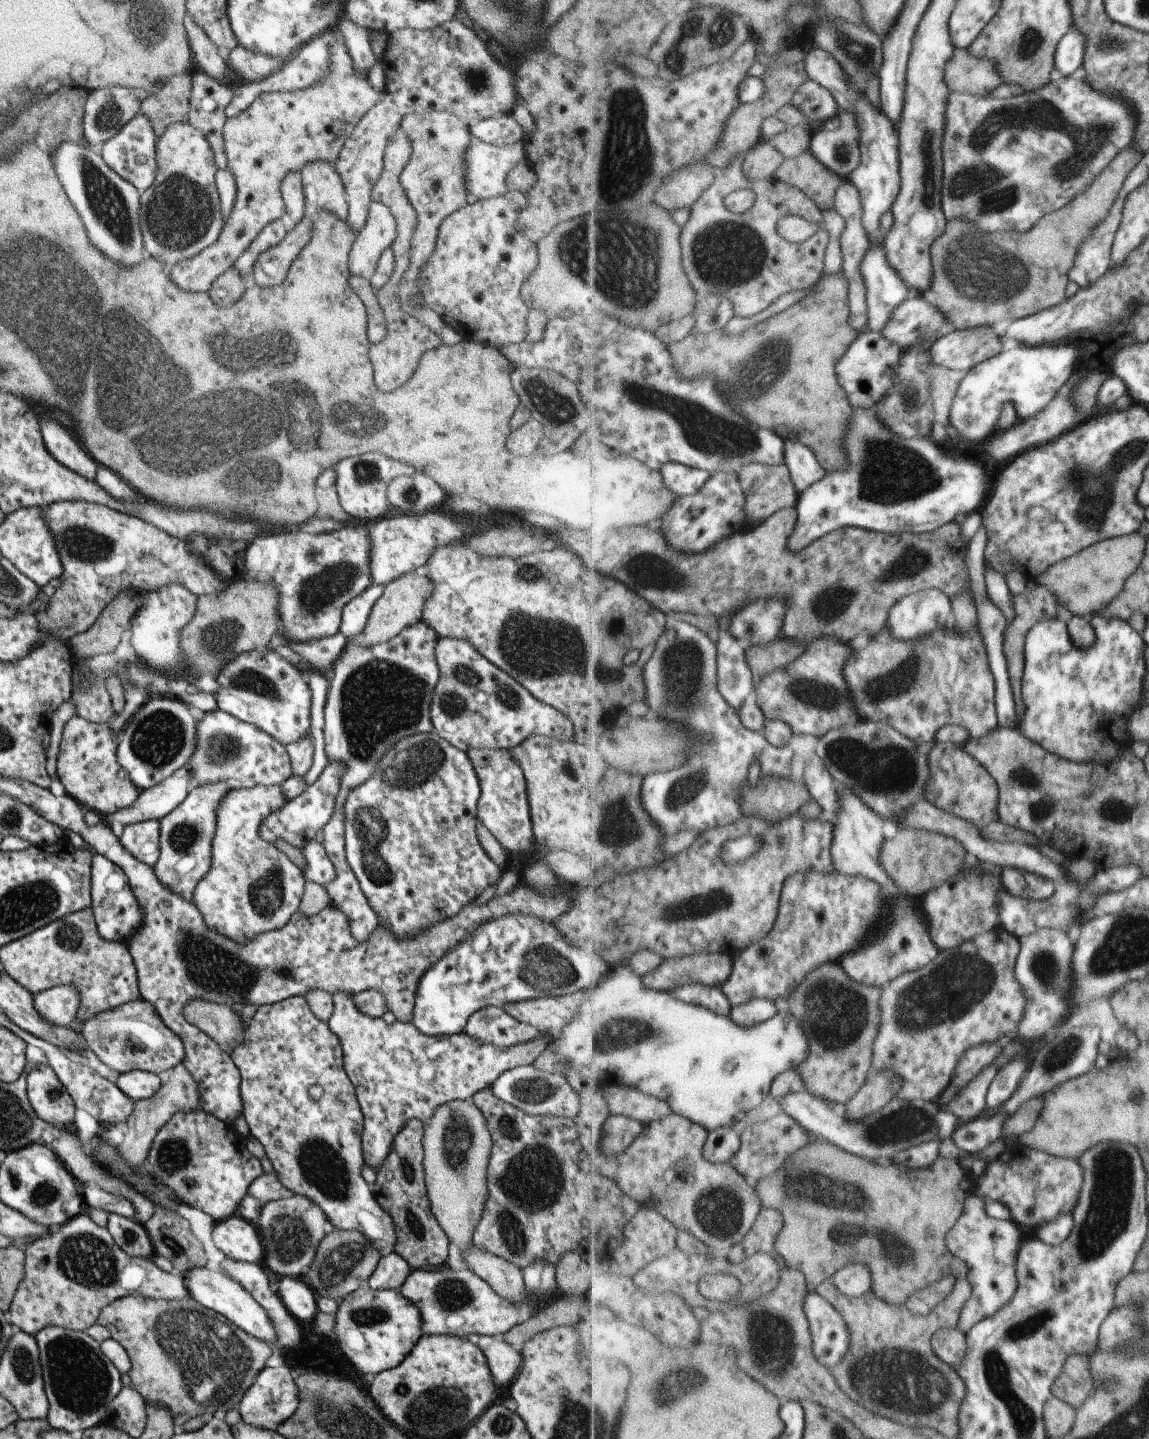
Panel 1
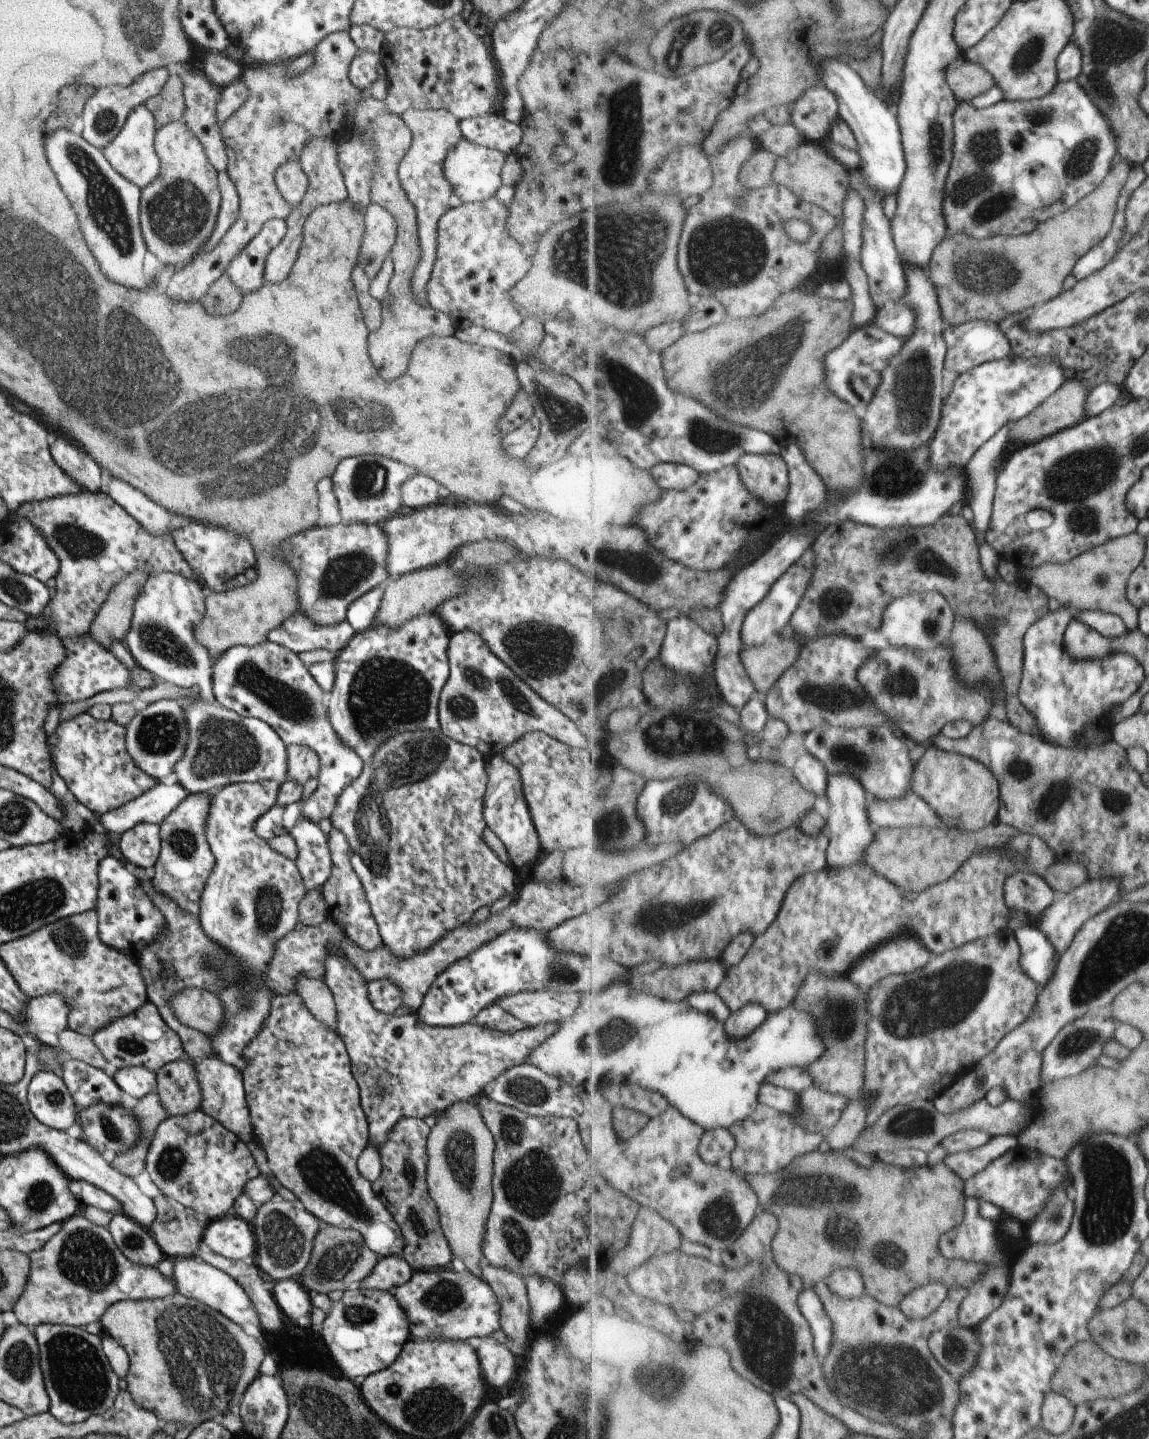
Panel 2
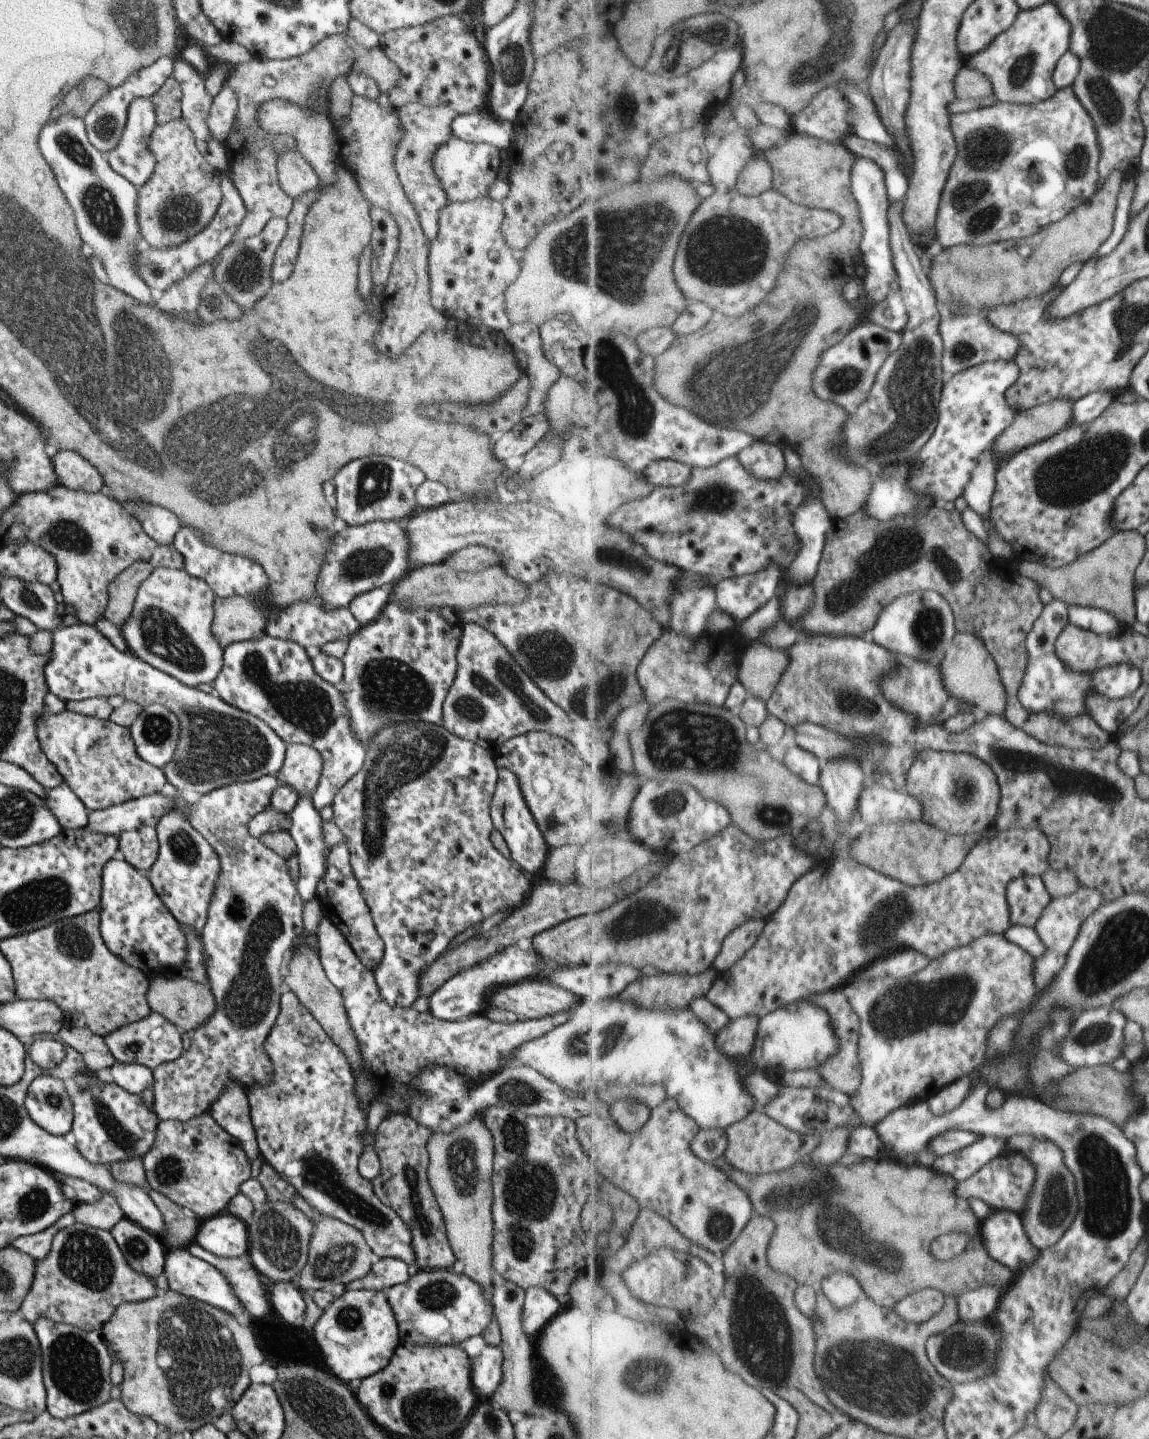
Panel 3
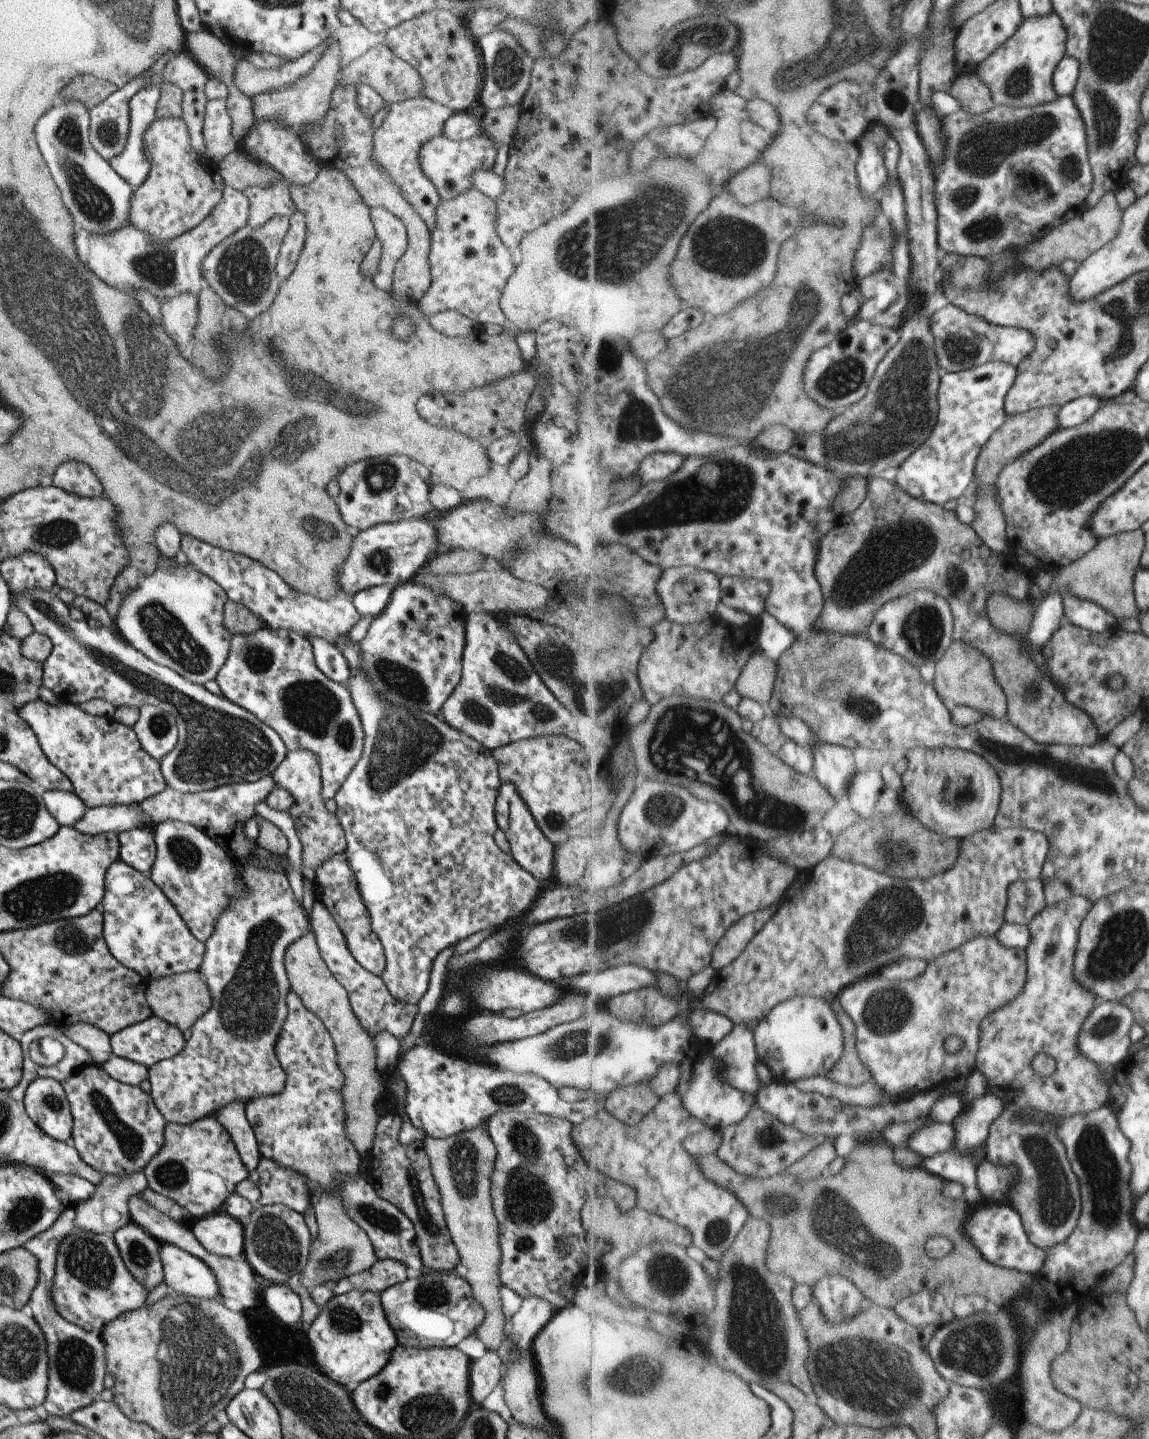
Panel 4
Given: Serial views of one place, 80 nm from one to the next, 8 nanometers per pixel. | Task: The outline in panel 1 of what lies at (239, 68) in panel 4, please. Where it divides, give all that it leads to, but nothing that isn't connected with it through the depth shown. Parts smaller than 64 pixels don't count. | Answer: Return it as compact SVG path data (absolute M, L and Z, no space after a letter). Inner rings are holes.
M339 35L333 38L329 50L331 74L323 82L297 92L261 94L242 112L226 118L222 132L226 168L235 178L233 206L213 244L189 260L171 266L169 277L177 288L207 293L213 280L233 266L255 236L284 215L279 191L281 180L291 172L300 174L305 164L317 160L335 166L339 150L351 136L355 124L380 100L381 94L370 85L367 76L355 74L353 60Z

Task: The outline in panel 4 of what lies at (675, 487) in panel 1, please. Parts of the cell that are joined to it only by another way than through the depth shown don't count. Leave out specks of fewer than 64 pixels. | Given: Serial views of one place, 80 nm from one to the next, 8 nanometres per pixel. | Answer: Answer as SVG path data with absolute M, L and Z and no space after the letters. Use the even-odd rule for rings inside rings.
M659 452L659 454L651 454L641 462L639 468L640 478L645 484L649 482L659 482L671 478L673 474L677 474L684 466L686 458L677 452Z

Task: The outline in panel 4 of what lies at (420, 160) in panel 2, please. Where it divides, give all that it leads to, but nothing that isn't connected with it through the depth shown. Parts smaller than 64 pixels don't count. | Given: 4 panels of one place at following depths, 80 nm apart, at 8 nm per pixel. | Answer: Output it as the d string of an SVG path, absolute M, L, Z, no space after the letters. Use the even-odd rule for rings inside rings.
M419 98L403 100L387 106L387 114L373 134L371 162L379 166L385 176L391 178L391 182L397 186L401 196L415 210L429 232L435 226L435 208L441 199L435 186L419 167L419 148L427 144L429 138L443 137L443 122L446 122L449 116L453 116L453 113L449 108L431 100Z

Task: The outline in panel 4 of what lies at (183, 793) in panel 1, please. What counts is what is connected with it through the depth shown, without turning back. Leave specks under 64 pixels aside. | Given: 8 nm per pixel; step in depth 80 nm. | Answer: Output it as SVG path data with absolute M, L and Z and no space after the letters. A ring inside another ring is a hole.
M140 804L99 806L86 808L83 816L73 824L72 828L87 835L109 833L118 835L122 831L145 827L145 822L149 820L149 816L141 810Z

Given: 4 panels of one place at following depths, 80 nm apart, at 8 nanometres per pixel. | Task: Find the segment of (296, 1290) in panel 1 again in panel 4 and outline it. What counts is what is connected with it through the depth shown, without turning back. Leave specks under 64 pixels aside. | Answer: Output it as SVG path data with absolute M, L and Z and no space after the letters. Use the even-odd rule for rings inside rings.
M272 1284L263 1292L265 1306L285 1324L299 1322L302 1305L299 1296L286 1284Z

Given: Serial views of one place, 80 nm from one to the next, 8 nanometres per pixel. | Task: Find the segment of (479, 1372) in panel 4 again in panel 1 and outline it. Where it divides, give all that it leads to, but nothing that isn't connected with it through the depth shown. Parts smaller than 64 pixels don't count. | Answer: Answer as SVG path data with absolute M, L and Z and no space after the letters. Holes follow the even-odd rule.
M471 1334L466 1338L485 1356L495 1384L507 1386L511 1383L521 1365L520 1353L504 1342L502 1337Z

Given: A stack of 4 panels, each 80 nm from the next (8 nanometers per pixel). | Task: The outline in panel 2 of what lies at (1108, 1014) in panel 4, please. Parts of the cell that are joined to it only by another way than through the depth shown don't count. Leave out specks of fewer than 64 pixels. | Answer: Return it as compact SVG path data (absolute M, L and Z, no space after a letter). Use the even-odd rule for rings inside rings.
M1093 1016L1093 1018L1079 1018L1067 1028L1063 1028L1059 1035L1051 1042L1050 1047L1043 1052L1043 1076L1041 1082L1049 1084L1063 1078L1077 1076L1095 1067L1099 1058L1105 1052L1105 1046L1109 1040L1115 1040L1118 1030L1115 1020L1103 1018L1103 1016Z

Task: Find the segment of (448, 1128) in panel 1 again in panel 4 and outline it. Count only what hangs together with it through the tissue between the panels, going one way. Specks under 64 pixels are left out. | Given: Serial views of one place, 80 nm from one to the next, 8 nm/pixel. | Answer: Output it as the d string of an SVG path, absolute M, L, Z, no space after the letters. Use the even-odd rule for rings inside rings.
M477 1125L476 1128L459 1132L454 1136L443 1139L425 1137L423 1150L428 1157L431 1176L437 1192L439 1192L440 1206L447 1231L451 1242L457 1252L457 1256L467 1269L465 1281L471 1286L473 1298L483 1306L485 1314L481 1324L475 1328L475 1338L483 1344L485 1351L495 1351L501 1353L502 1341L504 1340L504 1316L501 1311L499 1295L499 1246L497 1244L497 1220L493 1214L490 1198L490 1177L493 1171L493 1162L495 1161L495 1150L493 1142L487 1135L484 1126Z

